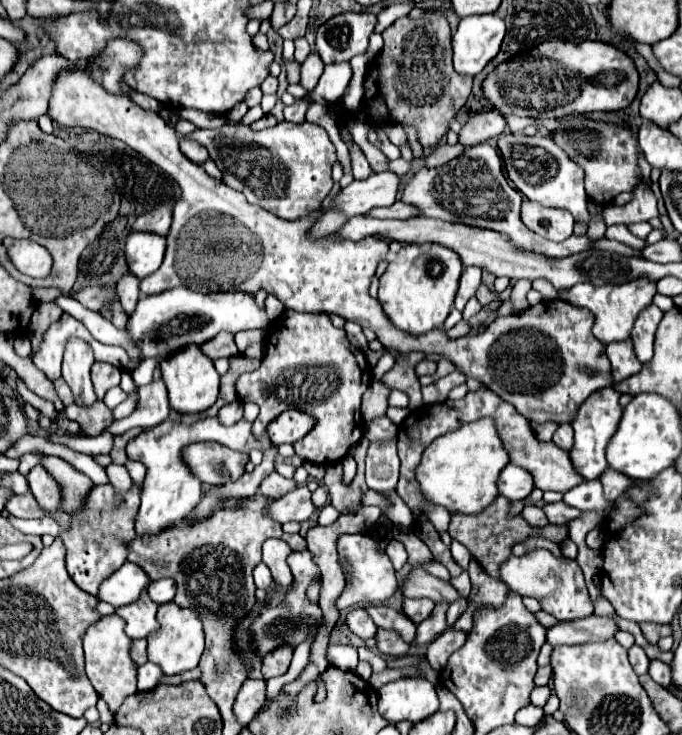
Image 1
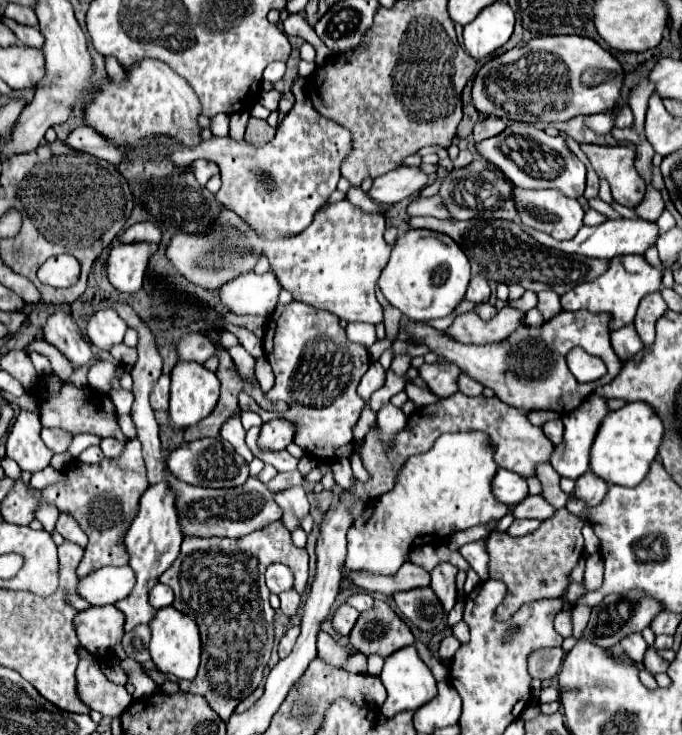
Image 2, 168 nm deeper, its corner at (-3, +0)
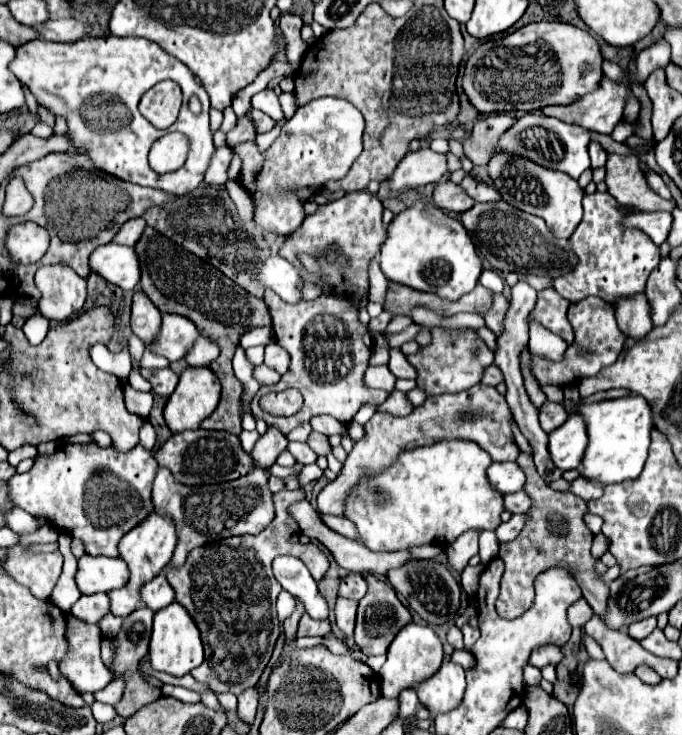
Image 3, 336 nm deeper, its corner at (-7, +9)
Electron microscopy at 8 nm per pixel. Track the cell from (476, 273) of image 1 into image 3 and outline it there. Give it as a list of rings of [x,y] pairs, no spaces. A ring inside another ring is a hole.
[[[484,270],[482,276],[480,276],[480,284],[482,284],[484,288],[492,290],[492,292],[502,292],[502,288],[504,288],[502,278],[500,278],[494,270]]]

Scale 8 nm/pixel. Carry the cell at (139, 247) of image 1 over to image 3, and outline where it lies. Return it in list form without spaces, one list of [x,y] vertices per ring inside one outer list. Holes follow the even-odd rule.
[[[116,242],[94,250],[90,256],[90,268],[124,290],[134,290],[140,282],[140,262],[136,250]]]

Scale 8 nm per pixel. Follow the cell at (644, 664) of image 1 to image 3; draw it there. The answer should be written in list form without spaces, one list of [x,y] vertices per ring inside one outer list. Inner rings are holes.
[[[652,616],[652,618],[648,618],[648,620],[640,620],[640,622],[636,622],[636,624],[630,624],[630,626],[628,626],[628,634],[630,634],[634,640],[642,640],[642,638],[646,638],[654,628],[656,628],[656,618]]]

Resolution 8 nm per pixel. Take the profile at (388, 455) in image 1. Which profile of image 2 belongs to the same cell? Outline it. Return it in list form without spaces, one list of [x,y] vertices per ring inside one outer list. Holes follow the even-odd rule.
[[[386,403],[378,411],[378,433],[380,433],[378,437],[382,441],[386,441],[386,443],[394,441],[396,433],[400,429],[404,429],[404,425],[406,425],[406,415],[398,407],[394,407],[392,403]]]

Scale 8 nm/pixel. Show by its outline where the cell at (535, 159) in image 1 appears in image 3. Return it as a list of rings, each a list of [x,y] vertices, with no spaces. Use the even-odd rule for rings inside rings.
[[[538,110],[538,112],[528,112],[522,118],[518,118],[516,124],[512,124],[512,128],[508,128],[508,132],[504,132],[504,136],[500,136],[492,154],[500,152],[500,154],[508,154],[508,156],[522,156],[548,170],[566,172],[568,176],[578,180],[578,176],[590,168],[588,142],[590,142],[590,134],[584,128],[566,124],[558,118],[548,118]]]

